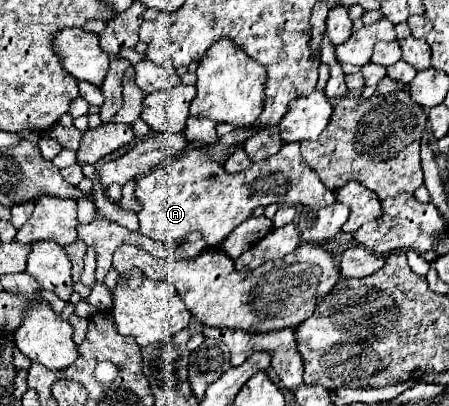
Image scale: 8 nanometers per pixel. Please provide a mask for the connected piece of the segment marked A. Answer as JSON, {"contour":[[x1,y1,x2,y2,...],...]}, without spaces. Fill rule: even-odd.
{"contour":[[285,143,277,155,261,163,253,163,249,171,243,171,241,175,229,175,223,171,205,147,193,149,189,155,175,159,169,167,157,167,157,171,143,175,137,181,135,195,143,207,139,213,141,235,169,243,191,231,199,231,209,247,221,245,225,235,229,235,237,223,245,221,259,205,285,203,327,207,329,203,335,203,333,191,321,183,319,175,301,157,299,143]]}

